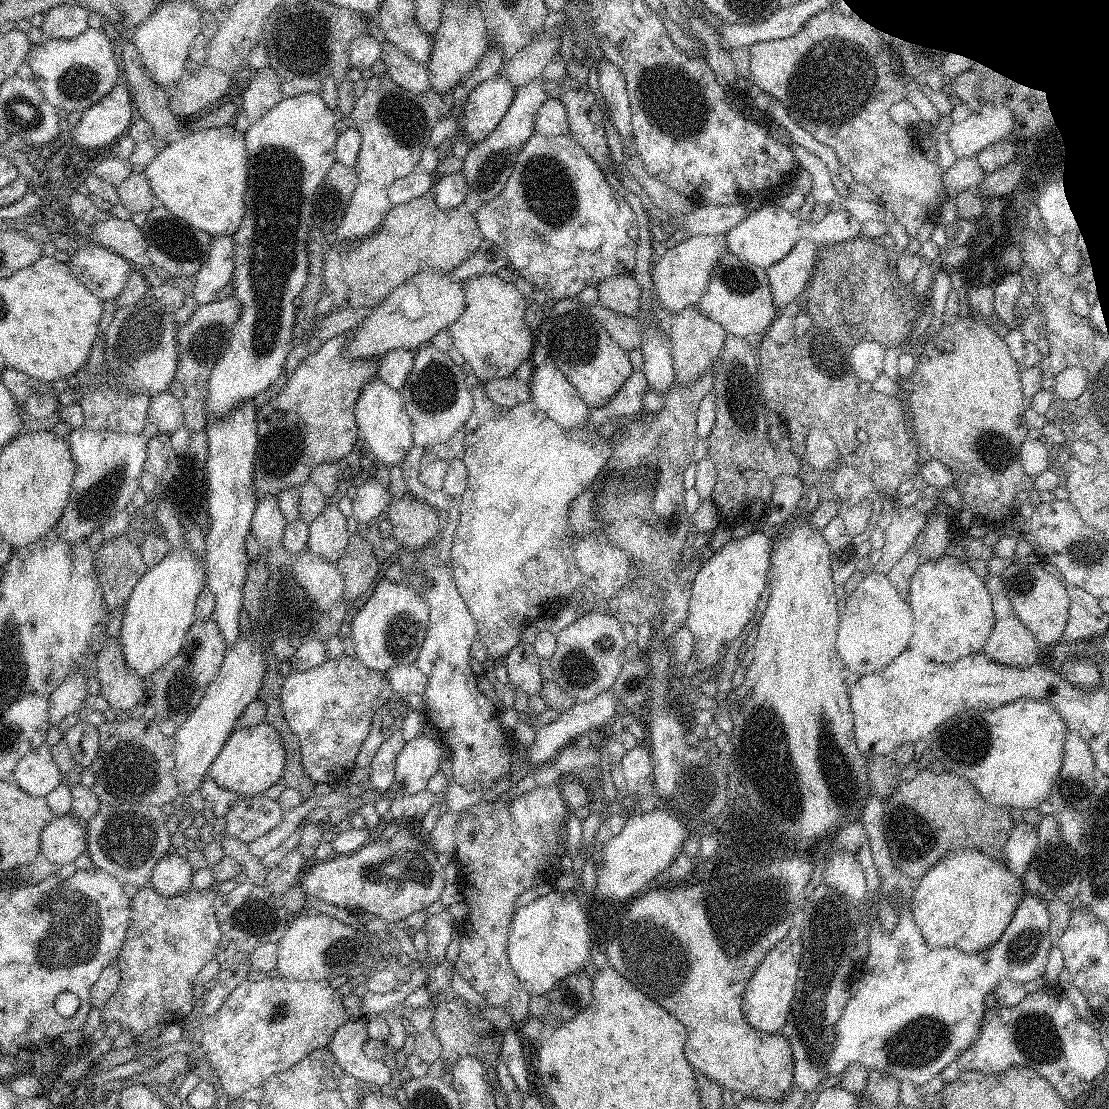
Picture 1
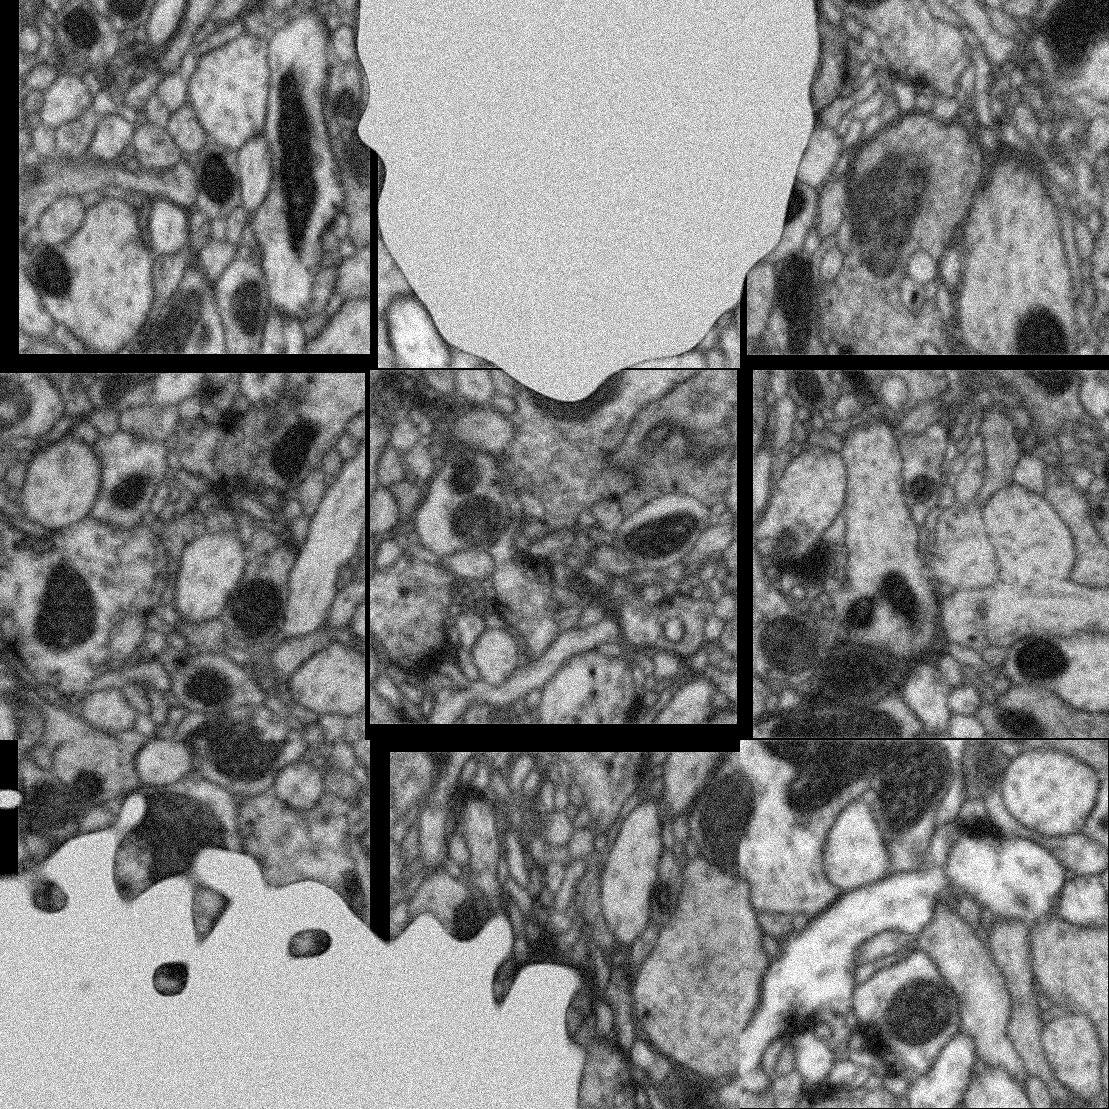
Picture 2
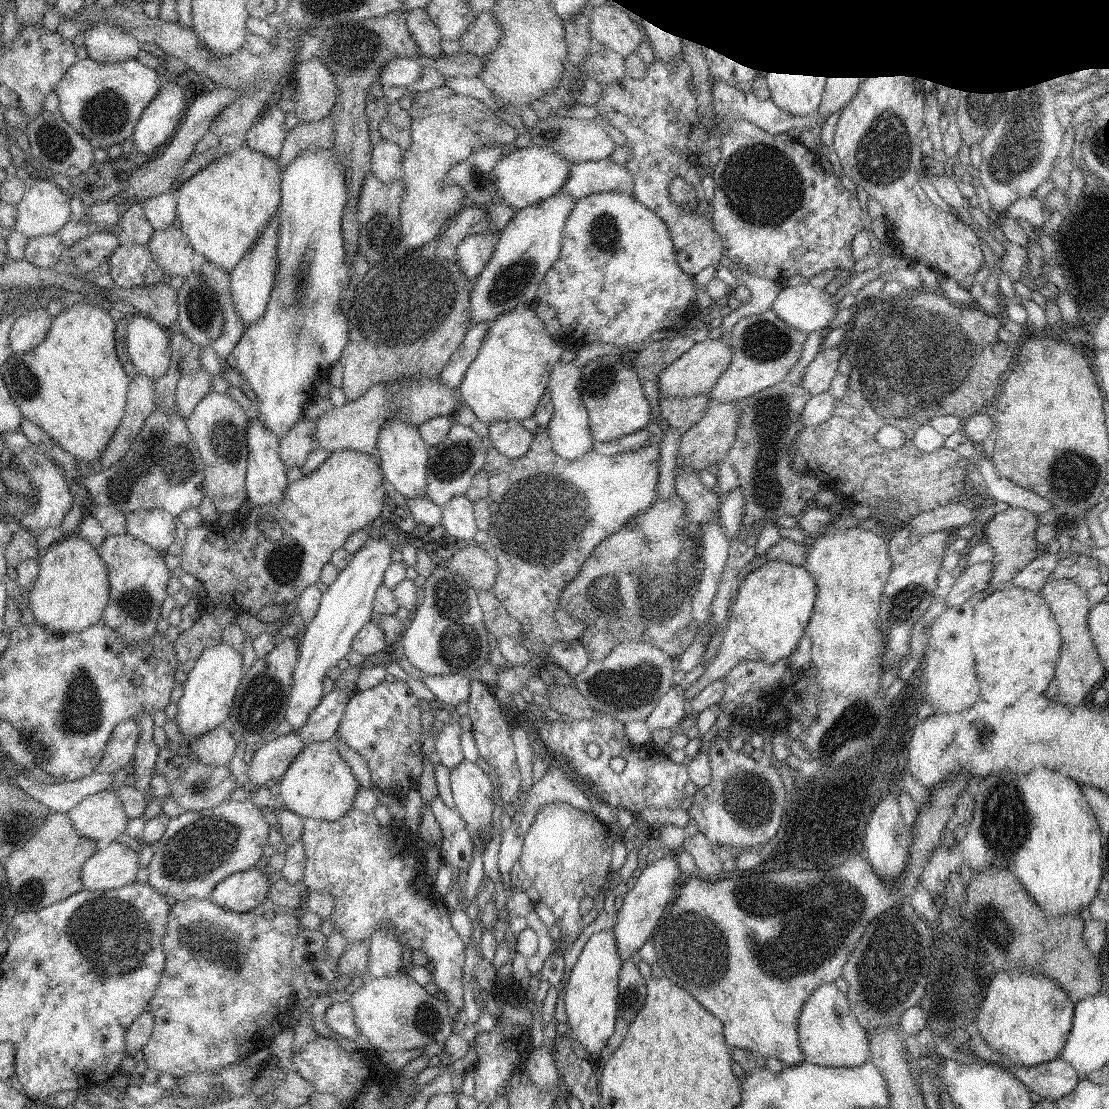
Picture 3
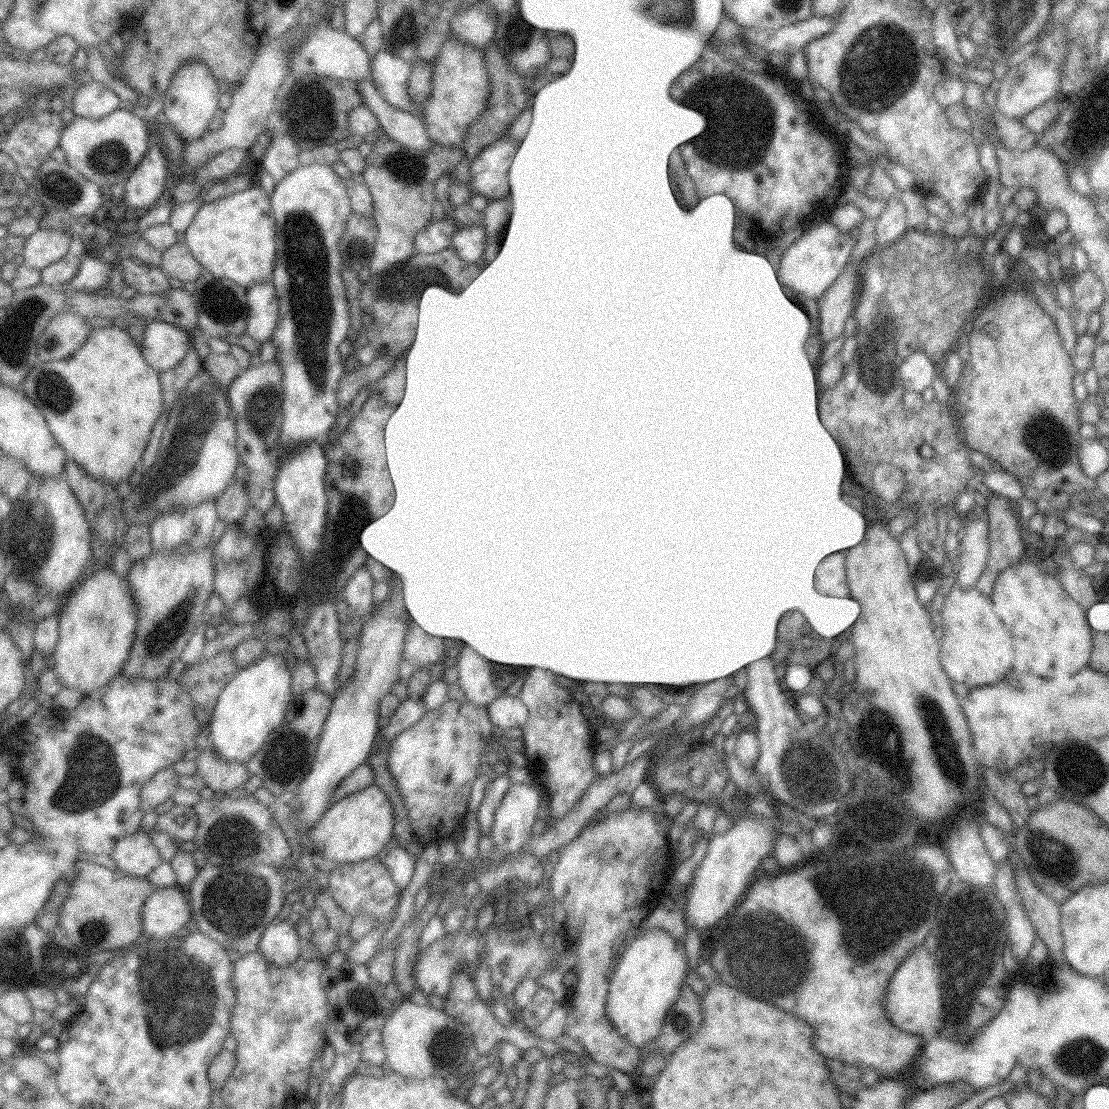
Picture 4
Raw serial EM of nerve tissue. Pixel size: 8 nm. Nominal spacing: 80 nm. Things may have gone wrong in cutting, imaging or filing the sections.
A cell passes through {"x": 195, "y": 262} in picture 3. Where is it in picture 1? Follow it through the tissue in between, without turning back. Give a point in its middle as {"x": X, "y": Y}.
{"x": 138, "y": 198}

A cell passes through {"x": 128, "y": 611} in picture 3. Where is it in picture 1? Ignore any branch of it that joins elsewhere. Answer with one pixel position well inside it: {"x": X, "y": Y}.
{"x": 109, "y": 468}

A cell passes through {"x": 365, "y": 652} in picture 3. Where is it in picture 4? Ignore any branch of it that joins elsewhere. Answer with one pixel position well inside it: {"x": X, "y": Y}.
{"x": 425, "y": 641}

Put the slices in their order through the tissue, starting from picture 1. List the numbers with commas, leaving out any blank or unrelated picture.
1, 4, 2, 3

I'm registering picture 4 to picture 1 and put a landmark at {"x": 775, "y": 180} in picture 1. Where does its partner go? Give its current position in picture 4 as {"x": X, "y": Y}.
{"x": 830, "y": 187}

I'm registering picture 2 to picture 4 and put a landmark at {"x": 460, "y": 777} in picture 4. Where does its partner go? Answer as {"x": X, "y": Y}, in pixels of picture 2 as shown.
{"x": 436, "y": 620}

